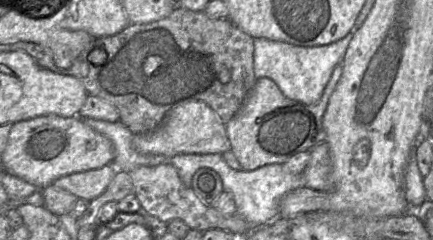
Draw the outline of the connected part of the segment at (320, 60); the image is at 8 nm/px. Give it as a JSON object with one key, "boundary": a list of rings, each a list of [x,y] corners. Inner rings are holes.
{"boundary":[[[355,32],[333,43],[304,47],[264,38],[254,39],[254,74],[256,79],[267,77],[273,80],[289,99],[311,105],[320,98],[335,67],[341,64]]]}

